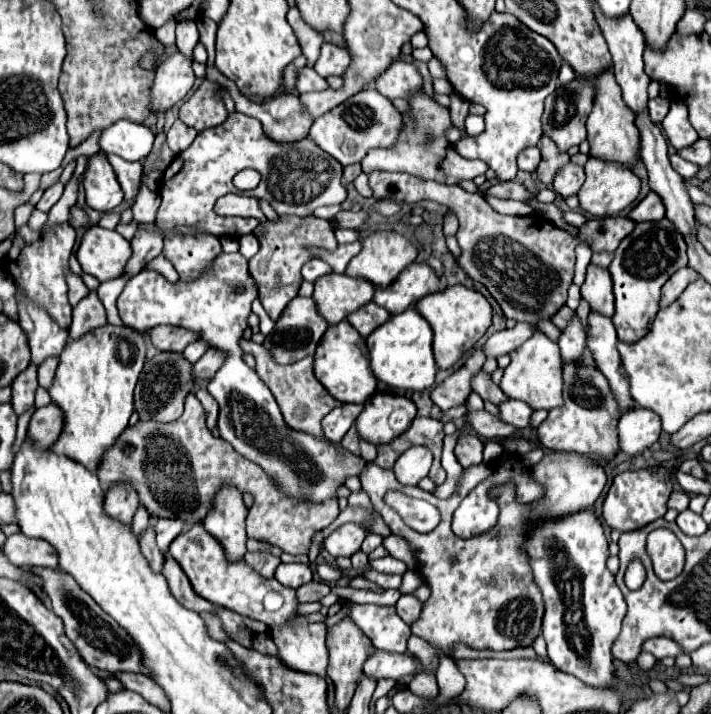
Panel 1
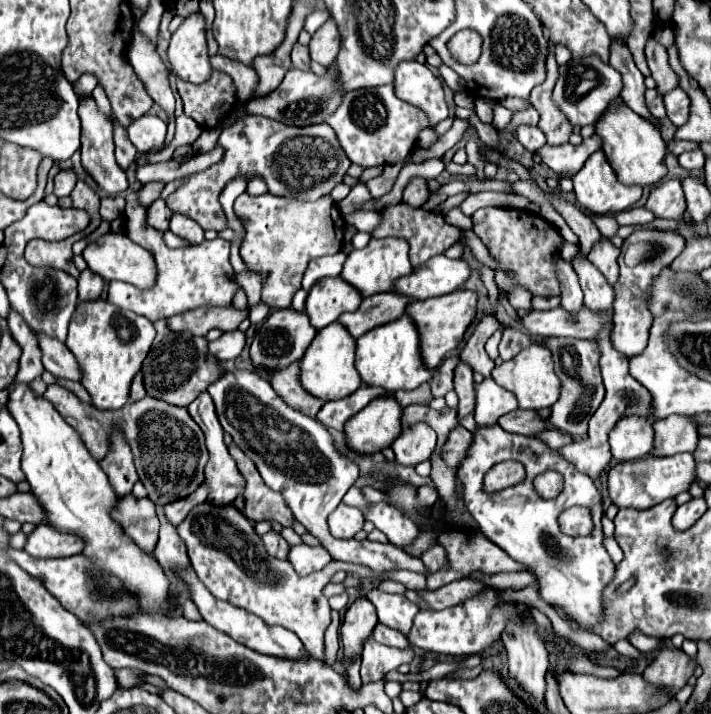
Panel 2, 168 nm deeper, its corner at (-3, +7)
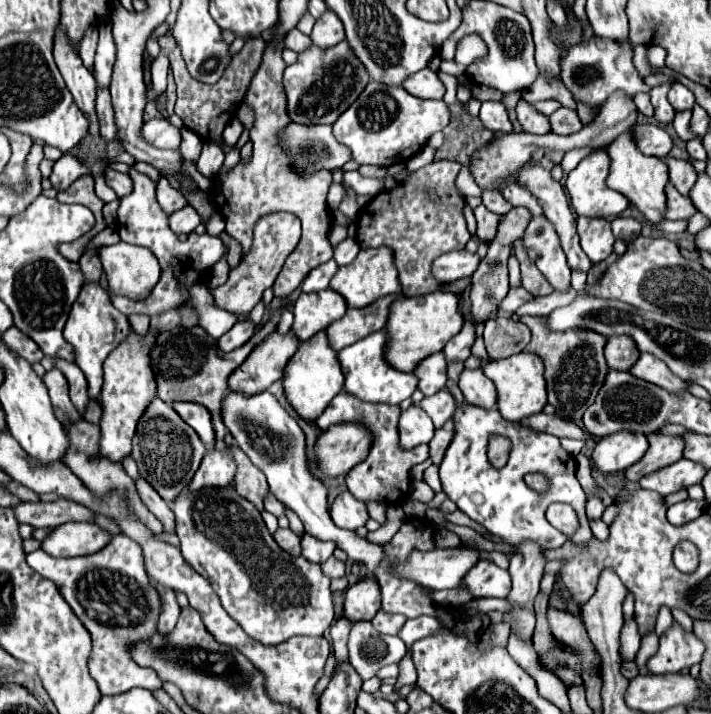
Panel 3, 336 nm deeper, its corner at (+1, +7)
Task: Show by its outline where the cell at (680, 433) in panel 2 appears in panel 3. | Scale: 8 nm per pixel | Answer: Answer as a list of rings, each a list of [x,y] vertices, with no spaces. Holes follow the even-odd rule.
[[[650,433],[648,443],[648,453],[624,473],[630,481],[636,481],[636,477],[642,477],[644,473],[652,473],[652,469],[662,469],[664,465],[672,465],[682,459],[684,439],[680,435]]]

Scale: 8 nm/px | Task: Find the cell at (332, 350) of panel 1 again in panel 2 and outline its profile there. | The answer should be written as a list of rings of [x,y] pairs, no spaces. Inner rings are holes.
[[[330,323],[328,327],[320,329],[314,341],[310,343],[310,347],[306,349],[304,357],[300,359],[302,387],[310,395],[322,401],[336,401],[354,393],[362,385],[360,375],[356,373],[356,367],[354,367],[354,349],[356,349],[354,337],[340,323]]]

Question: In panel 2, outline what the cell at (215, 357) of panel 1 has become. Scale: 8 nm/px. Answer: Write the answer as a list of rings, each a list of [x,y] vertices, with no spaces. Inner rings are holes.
[[[226,331],[220,339],[210,341],[210,353],[218,359],[218,361],[228,361],[228,359],[236,359],[242,349],[246,345],[246,335],[242,331]]]

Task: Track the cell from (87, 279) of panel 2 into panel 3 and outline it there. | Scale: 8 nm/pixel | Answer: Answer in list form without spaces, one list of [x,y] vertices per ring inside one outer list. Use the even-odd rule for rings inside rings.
[[[96,249],[84,253],[84,255],[80,257],[78,265],[80,265],[82,273],[84,273],[84,283],[96,283],[96,281],[100,281],[102,265],[100,265],[100,261],[98,261],[98,257],[96,257]]]

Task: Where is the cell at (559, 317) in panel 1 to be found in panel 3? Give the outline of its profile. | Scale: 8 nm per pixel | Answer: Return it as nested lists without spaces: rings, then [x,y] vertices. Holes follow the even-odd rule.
[[[518,287],[518,289],[510,289],[508,291],[508,297],[504,297],[504,301],[500,303],[500,307],[504,309],[504,311],[516,311],[518,307],[522,307],[524,303],[528,303],[530,299],[534,299],[532,297],[532,293],[528,293],[524,287]]]

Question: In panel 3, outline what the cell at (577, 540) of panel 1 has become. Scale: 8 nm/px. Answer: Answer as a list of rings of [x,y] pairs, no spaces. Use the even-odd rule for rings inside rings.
[[[462,405],[454,413],[456,423],[456,437],[452,439],[452,445],[446,451],[444,461],[440,463],[440,481],[442,491],[452,499],[462,513],[466,513],[472,521],[486,527],[488,533],[502,539],[502,543],[518,547],[524,541],[534,541],[536,545],[544,549],[556,549],[566,543],[566,537],[554,529],[544,513],[550,503],[562,501],[574,507],[580,519],[578,533],[572,535],[572,543],[578,547],[588,545],[592,539],[592,531],[584,513],[586,495],[576,479],[576,459],[570,457],[568,451],[562,449],[558,437],[552,437],[548,433],[536,433],[528,427],[520,427],[518,423],[506,421],[496,409],[476,409],[474,405]],[[494,435],[502,435],[510,439],[510,459],[508,463],[498,471],[488,461],[488,441]],[[572,459],[572,469],[568,467]],[[528,471],[542,471],[548,475],[552,487],[548,493],[540,495],[526,487],[524,475]]]

